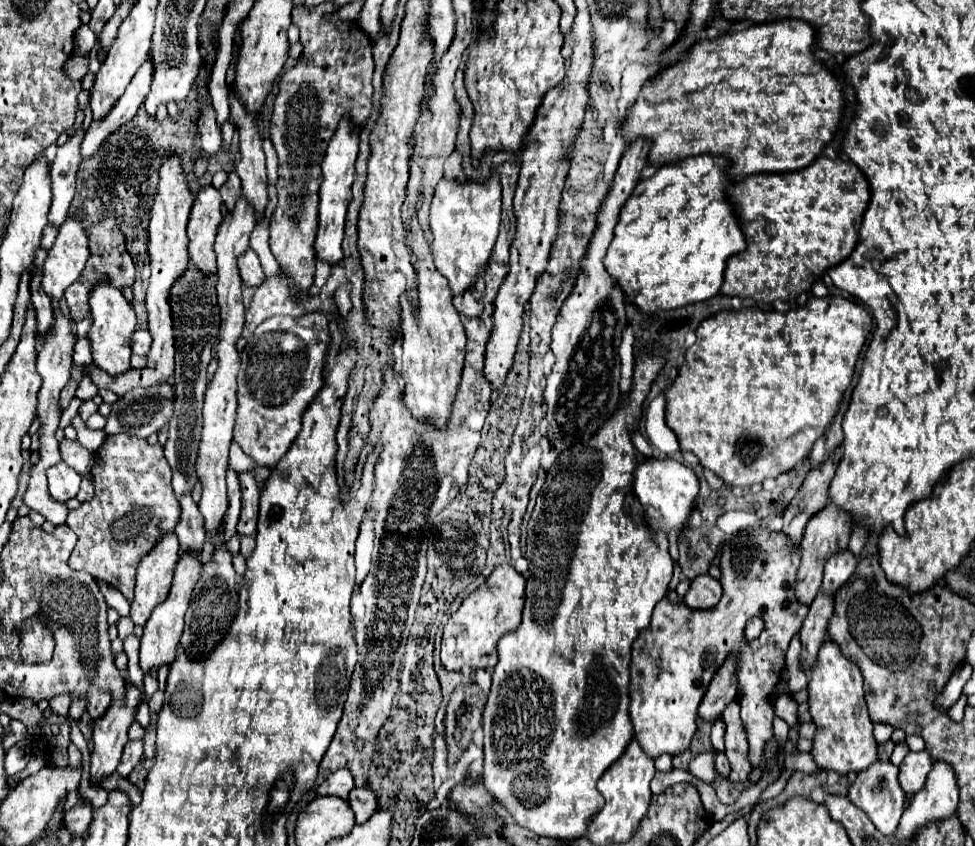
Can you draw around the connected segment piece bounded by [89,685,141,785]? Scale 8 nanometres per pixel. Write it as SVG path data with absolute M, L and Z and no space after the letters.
M127 685L127 703L115 703L99 723L93 723L93 751L91 751L91 783L101 785L103 779L115 773L123 747L129 741L127 729L135 721L135 707L141 693L135 685Z

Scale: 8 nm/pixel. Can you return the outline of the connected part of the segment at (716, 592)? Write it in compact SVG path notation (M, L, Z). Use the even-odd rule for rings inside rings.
M699 575L691 581L691 587L685 595L685 603L691 609L709 609L715 607L721 599L721 583L709 575Z

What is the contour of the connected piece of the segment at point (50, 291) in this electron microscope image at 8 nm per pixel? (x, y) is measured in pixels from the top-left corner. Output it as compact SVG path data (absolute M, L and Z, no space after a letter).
M65 221L43 263L41 287L51 299L61 299L69 285L79 279L89 259L87 235L79 221Z

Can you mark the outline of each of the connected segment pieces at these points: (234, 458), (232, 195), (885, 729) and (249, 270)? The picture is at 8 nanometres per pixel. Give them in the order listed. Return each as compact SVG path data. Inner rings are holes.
M233 441L231 443L231 453L229 453L229 469L235 469L237 473L251 473L255 471L253 459Z
M231 171L227 183L219 187L219 193L221 193L221 199L225 203L225 209L233 211L233 205L237 203L239 195L241 195L241 179L239 179L239 175Z
M877 723L873 733L875 733L875 741L877 741L877 743L887 743L887 741L891 739L893 727L891 727L891 725L883 725L883 723Z
M249 248L237 261L239 274L247 287L259 287L265 280L265 275L259 257Z

